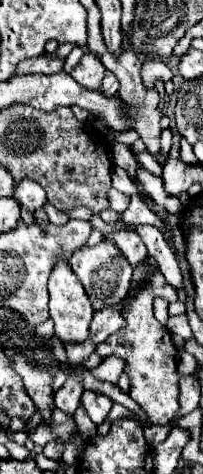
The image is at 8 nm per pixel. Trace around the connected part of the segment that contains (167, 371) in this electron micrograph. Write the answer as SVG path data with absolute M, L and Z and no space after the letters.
M154 275L154 279L138 289L124 311L126 317L126 327L120 329L118 333L114 333L108 341L100 343L96 347L96 353L100 357L106 355L118 355L122 359L126 359L126 373L130 375L130 397L146 411L150 423L154 425L166 425L170 423L170 419L174 417L174 413L180 409L178 405L178 373L176 373L176 357L178 357L178 349L172 343L172 337L168 333L168 329L164 329L154 313L152 313L152 301L154 297L162 297L166 301L174 301L178 299L176 289L170 287L166 283L166 279L162 275Z

